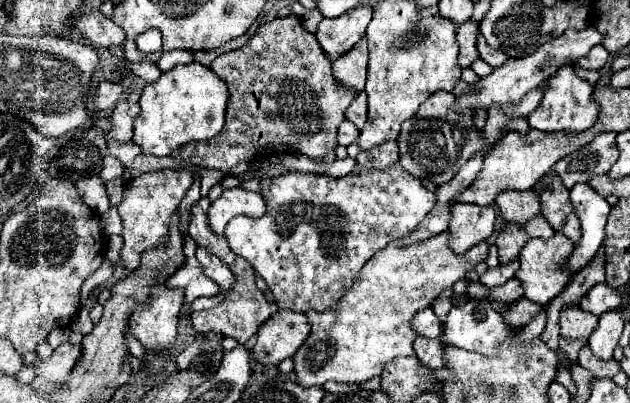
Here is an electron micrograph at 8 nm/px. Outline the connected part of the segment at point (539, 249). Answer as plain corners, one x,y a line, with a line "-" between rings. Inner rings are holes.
554,234
548,240
542,238
534,238
528,240
520,252
520,268
516,270
516,278
522,282
524,288
524,296
536,304
548,304
552,298
556,298
564,286
570,282
570,276
564,276
564,272
556,272
556,264
560,264
560,260
564,260
564,256
568,256
568,252
572,252
574,242
570,238
566,238
564,234

